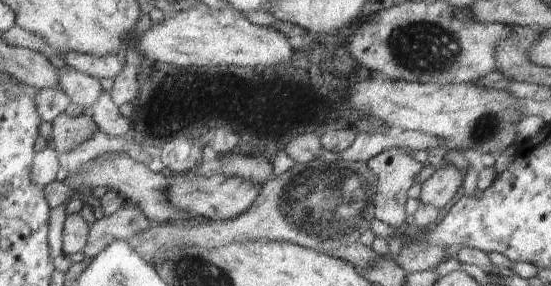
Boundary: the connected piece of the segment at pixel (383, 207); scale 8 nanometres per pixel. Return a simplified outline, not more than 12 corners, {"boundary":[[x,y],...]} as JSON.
{"boundary":[[408,148],[367,162],[378,177],[372,197],[380,223],[406,221],[408,189],[423,171]]}

